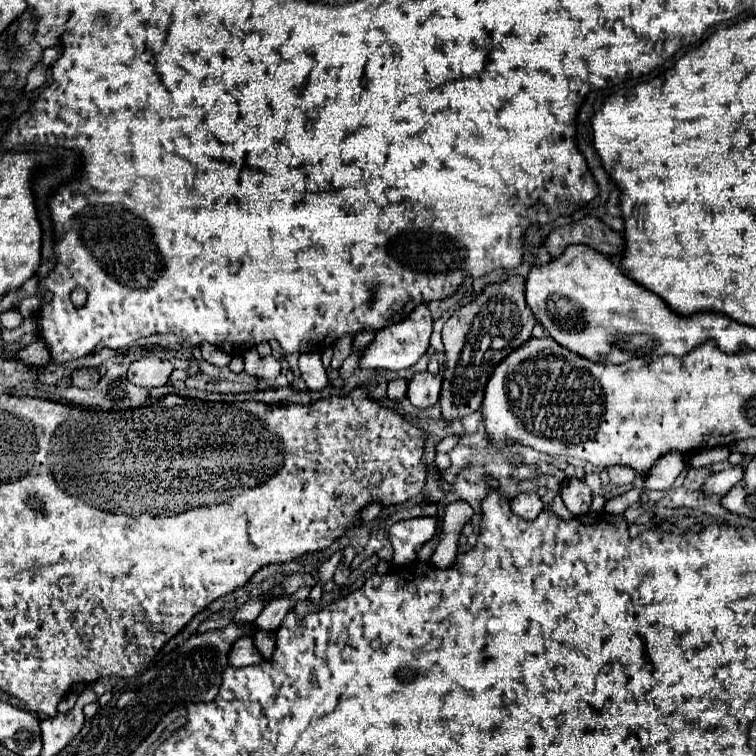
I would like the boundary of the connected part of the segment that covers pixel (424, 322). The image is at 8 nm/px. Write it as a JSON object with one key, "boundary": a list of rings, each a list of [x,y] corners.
{"boundary":[[[427,305],[415,307],[415,311],[401,323],[381,329],[375,339],[359,353],[359,369],[391,369],[399,371],[417,363],[417,359],[427,351],[431,337],[431,311]]]}

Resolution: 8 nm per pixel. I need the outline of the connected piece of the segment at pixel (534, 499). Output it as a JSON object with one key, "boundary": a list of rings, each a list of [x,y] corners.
{"boundary":[[[517,495],[515,497],[515,505],[513,505],[513,513],[523,517],[523,519],[535,519],[543,509],[541,497],[535,495]]]}

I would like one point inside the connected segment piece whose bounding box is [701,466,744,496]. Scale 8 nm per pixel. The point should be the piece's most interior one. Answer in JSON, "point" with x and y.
{"point":[719,483]}

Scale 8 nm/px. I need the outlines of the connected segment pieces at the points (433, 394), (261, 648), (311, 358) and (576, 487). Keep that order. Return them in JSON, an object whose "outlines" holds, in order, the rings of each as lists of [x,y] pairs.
{"outlines":[[[[423,371],[409,381],[407,399],[417,409],[429,409],[439,401],[439,391],[441,391],[441,377]]],[[[258,630],[254,635],[254,644],[265,660],[271,660],[275,649],[275,635]]],[[[303,353],[299,357],[299,369],[309,391],[321,391],[327,385],[327,371],[321,365],[319,353]]],[[[571,477],[563,487],[561,487],[561,499],[565,501],[567,509],[573,515],[581,515],[587,513],[589,505],[591,505],[591,491],[589,485],[581,479]]]]}

